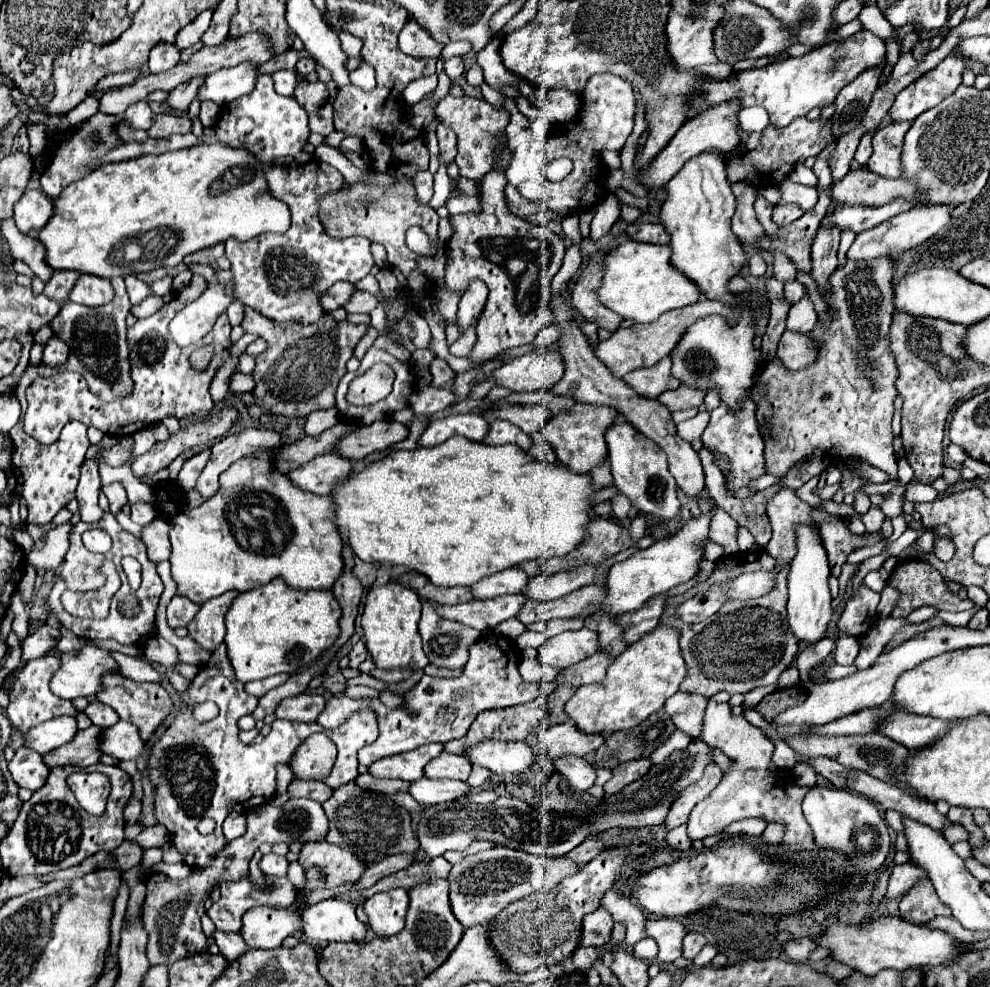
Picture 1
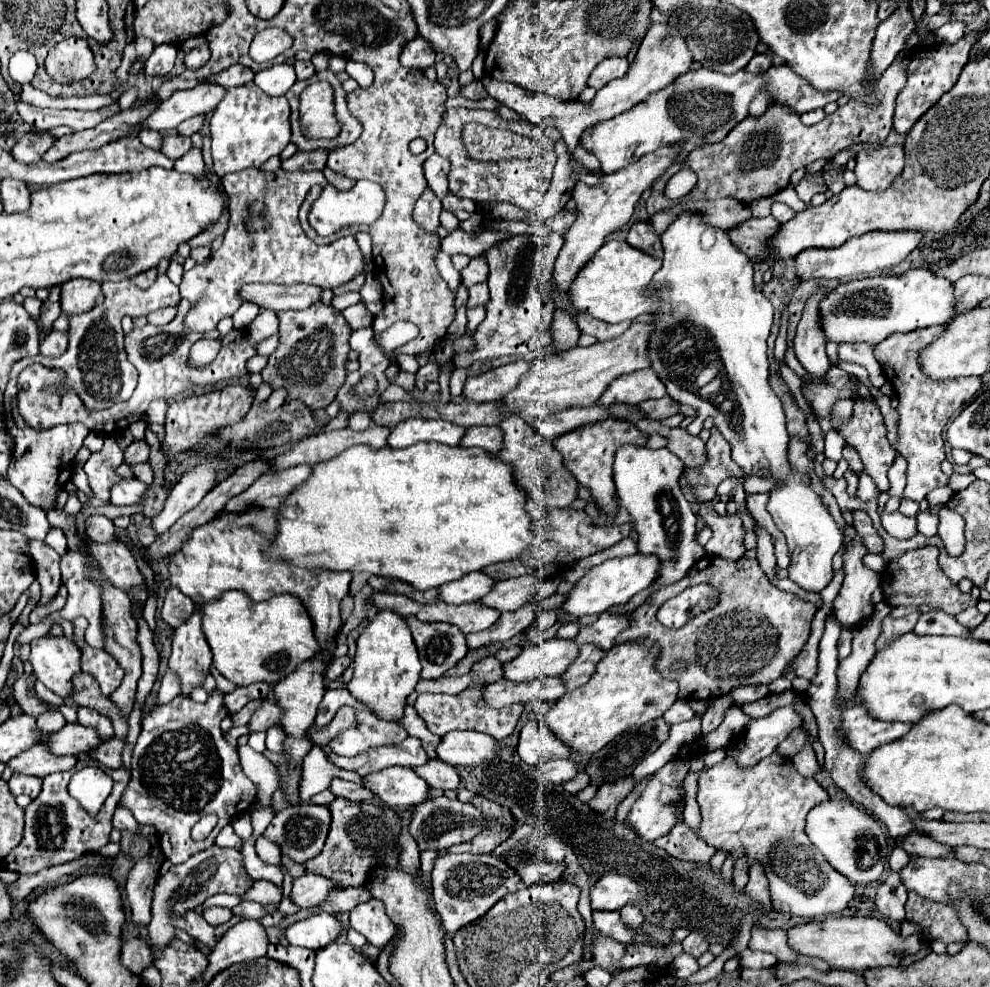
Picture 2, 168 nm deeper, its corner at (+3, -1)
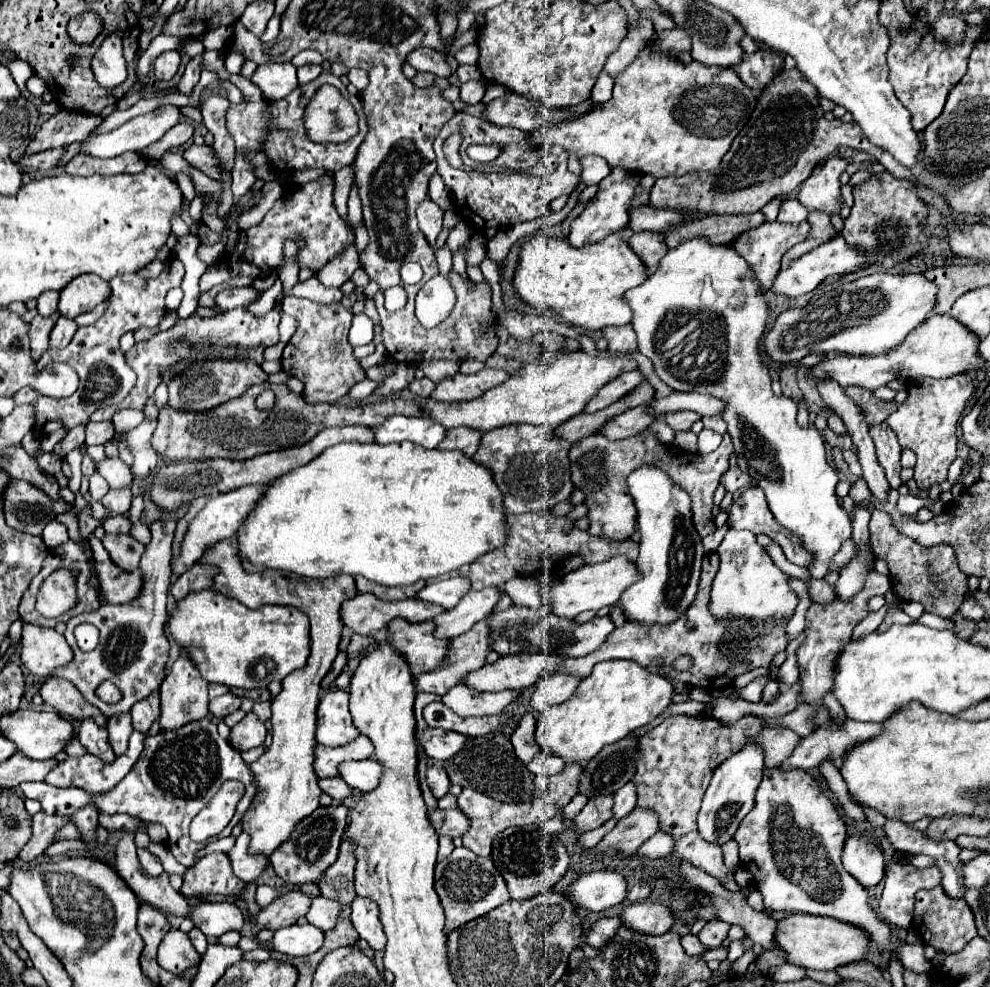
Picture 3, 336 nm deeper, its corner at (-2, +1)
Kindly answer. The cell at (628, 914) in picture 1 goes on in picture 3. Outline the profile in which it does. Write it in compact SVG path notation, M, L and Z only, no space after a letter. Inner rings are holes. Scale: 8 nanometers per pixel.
M685 935L681 937L681 945L689 955L701 955L705 951L705 947L699 943L699 939L695 935Z

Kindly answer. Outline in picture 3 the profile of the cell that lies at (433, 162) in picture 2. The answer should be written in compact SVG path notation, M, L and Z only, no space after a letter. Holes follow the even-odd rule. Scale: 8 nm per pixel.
M435 171L435 175L431 177L431 183L429 183L429 197L437 205L441 205L441 209L451 209L451 203L453 203L451 193L447 191L447 187L443 183L443 177L437 171Z

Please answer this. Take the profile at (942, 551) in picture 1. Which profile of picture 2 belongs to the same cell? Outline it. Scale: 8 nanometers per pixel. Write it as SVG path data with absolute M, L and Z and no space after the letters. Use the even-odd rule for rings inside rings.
M942 505L938 511L940 525L938 525L938 537L944 541L944 547L948 555L956 557L964 551L964 519L956 511L952 511L948 505Z

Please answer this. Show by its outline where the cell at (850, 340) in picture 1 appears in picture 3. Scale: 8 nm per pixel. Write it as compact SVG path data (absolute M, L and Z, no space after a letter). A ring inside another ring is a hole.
M885 423L871 425L869 433L871 433L873 443L875 443L877 459L879 459L881 467L885 469L887 481L893 489L897 489L901 485L901 477L899 477L899 471L901 471L901 465L899 465L901 445L897 441L897 435Z

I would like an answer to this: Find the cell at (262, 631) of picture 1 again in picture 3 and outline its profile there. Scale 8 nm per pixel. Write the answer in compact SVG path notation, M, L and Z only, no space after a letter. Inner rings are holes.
M209 589L199 593L189 593L183 603L179 601L171 613L169 621L173 639L187 649L189 657L197 663L201 675L209 683L225 683L229 687L243 687L243 689L259 689L267 687L271 681L285 679L291 671L305 665L311 641L309 641L309 619L295 607L283 605L263 605L259 609L249 609L237 599L225 597L221 593L213 593Z

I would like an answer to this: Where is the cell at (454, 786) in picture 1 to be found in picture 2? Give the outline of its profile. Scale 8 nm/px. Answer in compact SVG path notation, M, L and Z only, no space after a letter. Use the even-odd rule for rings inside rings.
M388 767L362 777L364 787L380 797L388 807L408 809L426 801L426 781L422 781L414 769L408 767Z

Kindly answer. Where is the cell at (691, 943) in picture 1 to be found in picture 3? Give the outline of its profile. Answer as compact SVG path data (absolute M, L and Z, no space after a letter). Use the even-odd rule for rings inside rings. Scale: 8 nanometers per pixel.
M713 919L709 921L701 931L699 931L699 941L705 945L705 949L715 949L723 943L723 939L727 937L727 931L729 931L729 923L725 921L719 921L719 919Z

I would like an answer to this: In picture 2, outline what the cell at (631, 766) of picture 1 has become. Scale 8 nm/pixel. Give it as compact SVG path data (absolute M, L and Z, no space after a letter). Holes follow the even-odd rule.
M626 777L622 781L614 781L614 783L606 783L606 785L598 787L598 793L588 801L588 805L594 811L598 811L602 817L612 819L616 813L616 807L632 791L632 787L634 787L632 777Z

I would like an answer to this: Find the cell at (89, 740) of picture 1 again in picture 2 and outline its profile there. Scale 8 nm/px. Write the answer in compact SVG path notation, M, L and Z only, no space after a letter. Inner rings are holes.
M34 745L28 751L16 755L6 763L14 773L22 775L34 775L34 777L46 777L56 771L68 771L74 769L76 757L54 757L52 753L46 753L42 745Z

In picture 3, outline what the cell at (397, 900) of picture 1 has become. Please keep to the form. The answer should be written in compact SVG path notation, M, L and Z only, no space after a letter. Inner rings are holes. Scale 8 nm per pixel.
M355 897L351 903L351 921L361 939L367 939L375 951L385 947L387 937L383 935L383 925L379 923L379 907L371 899Z

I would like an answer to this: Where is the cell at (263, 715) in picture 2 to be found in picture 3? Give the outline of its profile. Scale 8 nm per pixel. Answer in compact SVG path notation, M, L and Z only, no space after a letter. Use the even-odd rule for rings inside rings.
M249 711L239 725L235 725L231 729L231 737L229 743L237 749L237 751L247 751L251 747L259 747L263 743L263 721Z

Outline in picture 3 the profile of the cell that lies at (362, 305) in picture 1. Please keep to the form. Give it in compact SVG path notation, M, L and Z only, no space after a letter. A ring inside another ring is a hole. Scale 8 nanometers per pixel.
M311 277L303 283L297 283L287 295L297 295L303 299L311 299L315 303L337 303L343 299L341 289L329 289L323 287L323 283L317 277Z

